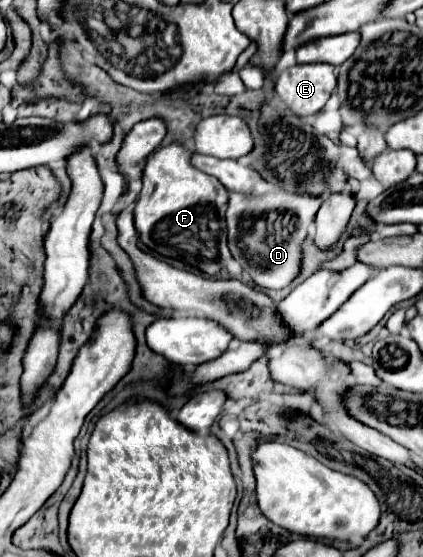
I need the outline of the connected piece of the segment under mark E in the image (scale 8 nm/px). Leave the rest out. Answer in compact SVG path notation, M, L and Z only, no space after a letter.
M327 63L289 67L279 73L275 93L295 115L313 115L323 109L337 85L333 69Z

